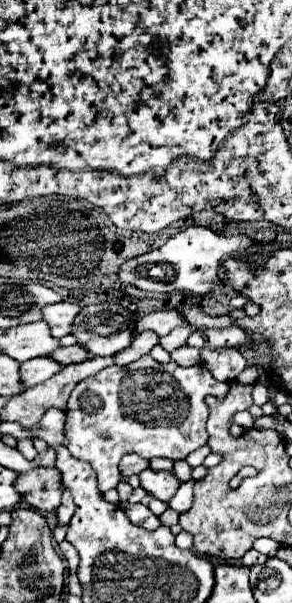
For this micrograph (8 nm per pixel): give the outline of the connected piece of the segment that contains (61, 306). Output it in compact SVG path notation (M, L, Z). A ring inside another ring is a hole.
M59 302L59 304L53 304L53 306L45 306L41 312L43 312L43 320L51 328L51 336L53 338L67 336L69 328L73 324L73 318L77 316L79 310L81 310L81 306L71 304L71 302Z

